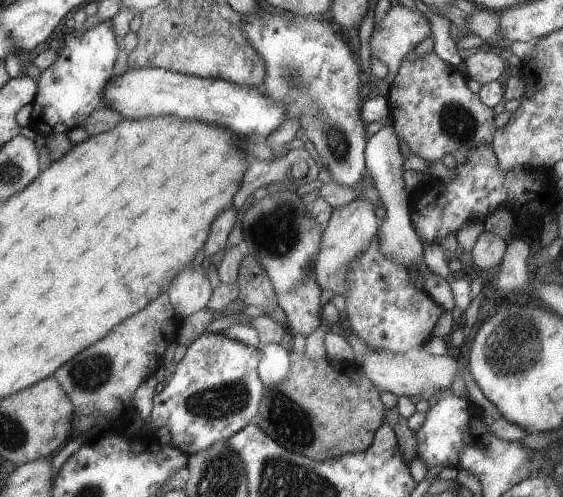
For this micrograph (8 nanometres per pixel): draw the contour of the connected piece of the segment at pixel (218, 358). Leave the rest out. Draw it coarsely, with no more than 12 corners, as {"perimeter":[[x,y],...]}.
{"perimeter":[[223,332],[187,348],[148,429],[182,452],[235,436],[263,399],[259,348]]}

